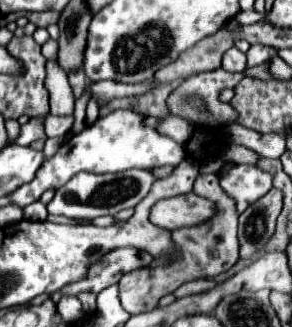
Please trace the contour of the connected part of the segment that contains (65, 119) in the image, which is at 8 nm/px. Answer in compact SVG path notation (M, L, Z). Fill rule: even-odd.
M47 114L45 118L45 134L49 138L53 136L65 136L71 128L73 128L73 116L55 116L55 114Z

